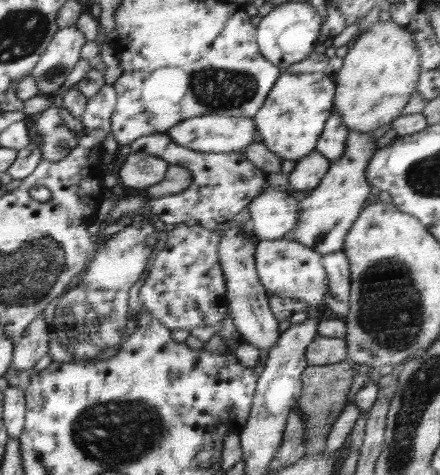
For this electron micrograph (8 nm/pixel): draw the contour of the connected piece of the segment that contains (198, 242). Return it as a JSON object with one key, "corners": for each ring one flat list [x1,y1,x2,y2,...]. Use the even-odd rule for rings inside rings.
{"corners":[[198,223,177,224,176,228,168,233,170,242,166,247,155,255,153,266,144,285,140,287,140,302,143,308,155,319,160,320,170,330,186,330,187,332,197,329,199,326,218,326,218,321,226,317,226,299,229,289,224,287,225,271,221,265,219,255,221,235,218,231,210,231]]}

